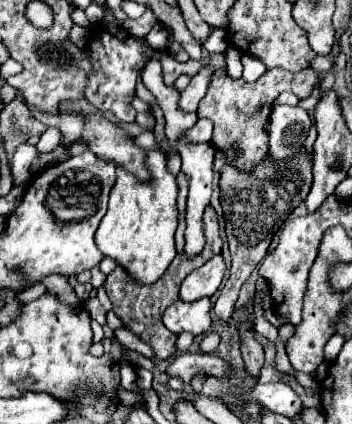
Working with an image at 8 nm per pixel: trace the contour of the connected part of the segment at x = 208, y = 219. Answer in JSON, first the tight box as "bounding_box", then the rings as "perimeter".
{"bounding_box":[106,206,222,360],"perimeter":[[[208,206],[204,210],[202,216],[202,226],[204,226],[204,238],[206,238],[206,246],[202,248],[202,254],[194,256],[194,258],[186,258],[184,250],[176,254],[176,258],[172,260],[172,264],[168,266],[166,274],[162,274],[162,278],[158,282],[154,282],[152,286],[138,286],[138,282],[134,282],[130,278],[130,274],[126,276],[126,272],[122,270],[122,266],[116,266],[108,276],[106,276],[106,294],[112,302],[112,310],[114,314],[122,320],[124,328],[132,330],[140,340],[144,340],[146,344],[152,346],[152,350],[156,352],[156,360],[166,360],[172,358],[172,346],[176,342],[176,334],[170,334],[170,330],[166,330],[166,326],[162,324],[162,310],[166,310],[166,306],[170,306],[172,302],[178,300],[178,290],[182,280],[196,270],[198,266],[202,266],[206,260],[210,260],[214,254],[220,252],[222,248],[222,240],[218,236],[218,218],[216,218],[216,210],[212,206]]]}

